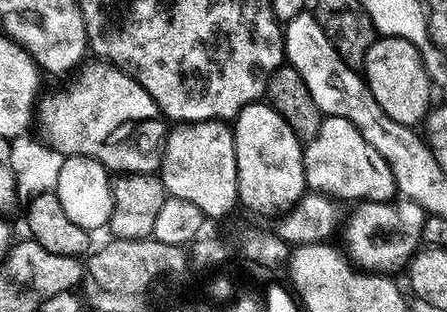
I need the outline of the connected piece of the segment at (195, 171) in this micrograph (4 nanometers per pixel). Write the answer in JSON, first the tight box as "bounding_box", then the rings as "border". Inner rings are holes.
{"bounding_box":[160,120,239,219],"border":[[[222,120],[180,122],[171,125],[162,144],[160,177],[169,197],[196,204],[196,208],[200,208],[207,219],[224,217],[233,206],[239,205],[233,129]]]}

